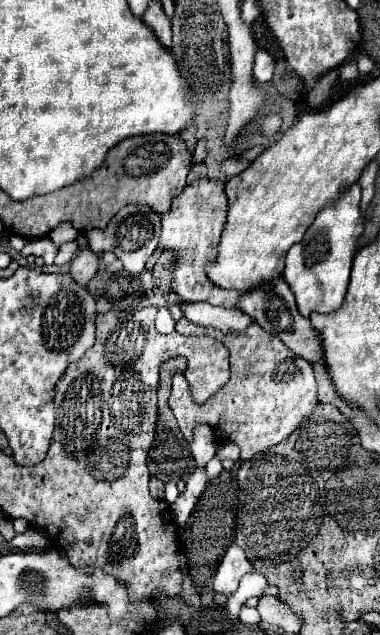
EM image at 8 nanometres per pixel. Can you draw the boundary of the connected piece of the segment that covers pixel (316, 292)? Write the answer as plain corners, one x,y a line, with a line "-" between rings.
354,182
340,192
338,200
324,206
306,230
302,242
294,244
286,254
284,280
292,288
302,316
310,312
332,312
342,306
350,282
352,258
358,250
358,238
364,232
364,218
360,214
360,184

